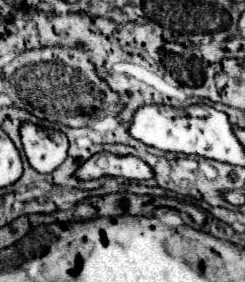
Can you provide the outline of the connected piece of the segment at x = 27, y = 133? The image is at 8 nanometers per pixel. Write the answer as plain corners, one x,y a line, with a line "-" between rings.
23,121
19,127
23,147
27,149
29,165
39,173
51,173
67,159
67,137
65,133
59,133
59,137
51,139
41,127
37,127
31,121

